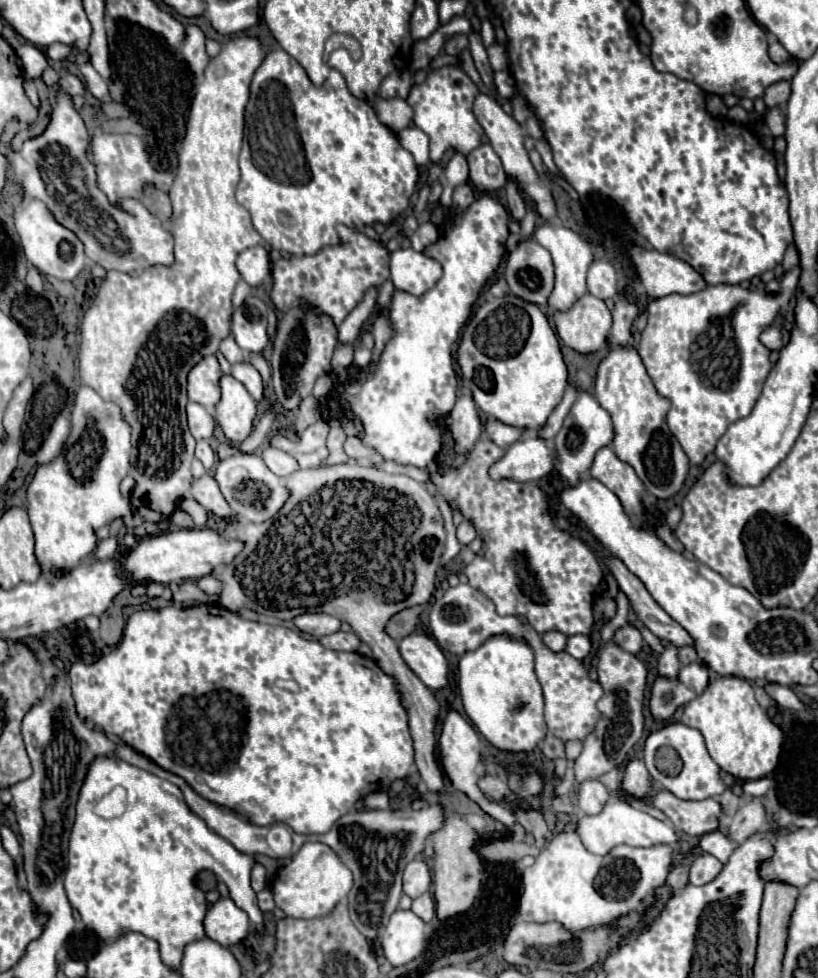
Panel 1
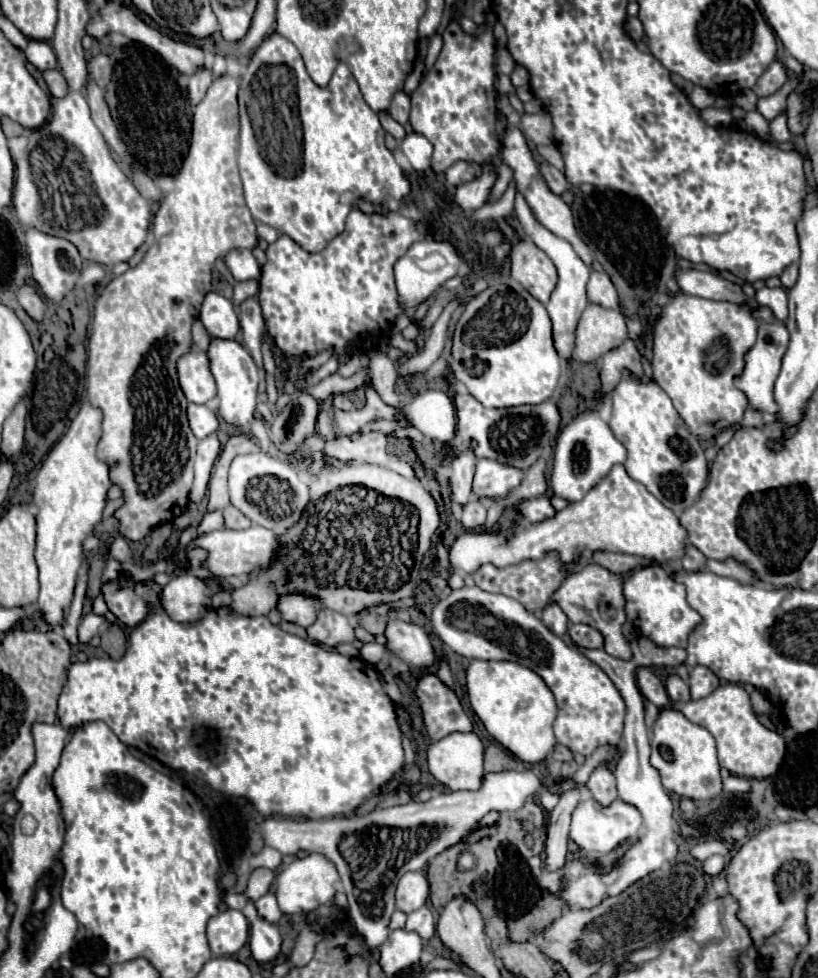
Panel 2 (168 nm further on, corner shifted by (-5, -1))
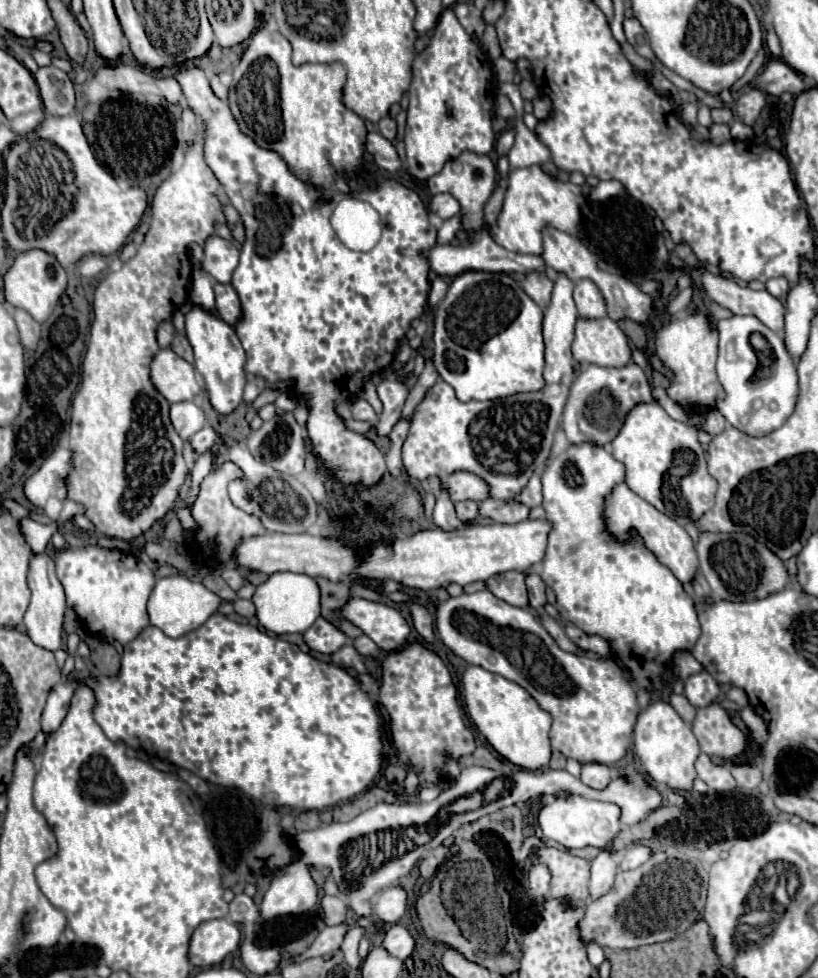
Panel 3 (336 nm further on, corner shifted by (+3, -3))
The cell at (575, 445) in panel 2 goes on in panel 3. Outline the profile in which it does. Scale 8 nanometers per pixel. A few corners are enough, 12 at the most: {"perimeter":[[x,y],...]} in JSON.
{"perimeter":[[570,445],[542,473],[538,575],[634,685],[692,649],[694,601],[602,509],[624,465]]}

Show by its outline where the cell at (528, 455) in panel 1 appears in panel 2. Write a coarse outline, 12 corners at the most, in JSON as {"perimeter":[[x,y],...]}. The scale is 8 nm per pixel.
{"perimeter":[[478,459],[472,491],[502,497],[524,471]]}

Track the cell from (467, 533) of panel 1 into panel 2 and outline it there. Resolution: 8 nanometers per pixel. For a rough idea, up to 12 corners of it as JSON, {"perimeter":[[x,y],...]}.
{"perimeter":[[466,503],[460,521],[468,531],[484,527],[486,505]]}

